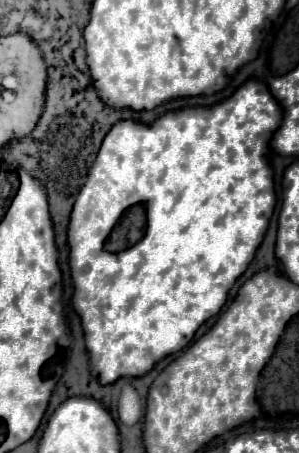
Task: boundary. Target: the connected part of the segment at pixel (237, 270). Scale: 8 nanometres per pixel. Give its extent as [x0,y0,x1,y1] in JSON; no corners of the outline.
[67,81,281,385]

